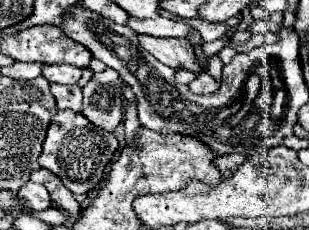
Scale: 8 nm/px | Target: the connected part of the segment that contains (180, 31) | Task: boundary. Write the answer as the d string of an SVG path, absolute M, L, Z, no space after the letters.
M132 17L132 21L128 21L128 27L134 29L136 33L144 33L144 35L152 35L152 37L188 37L192 33L192 27L184 21L172 21L166 17L156 17L156 19L136 19Z

